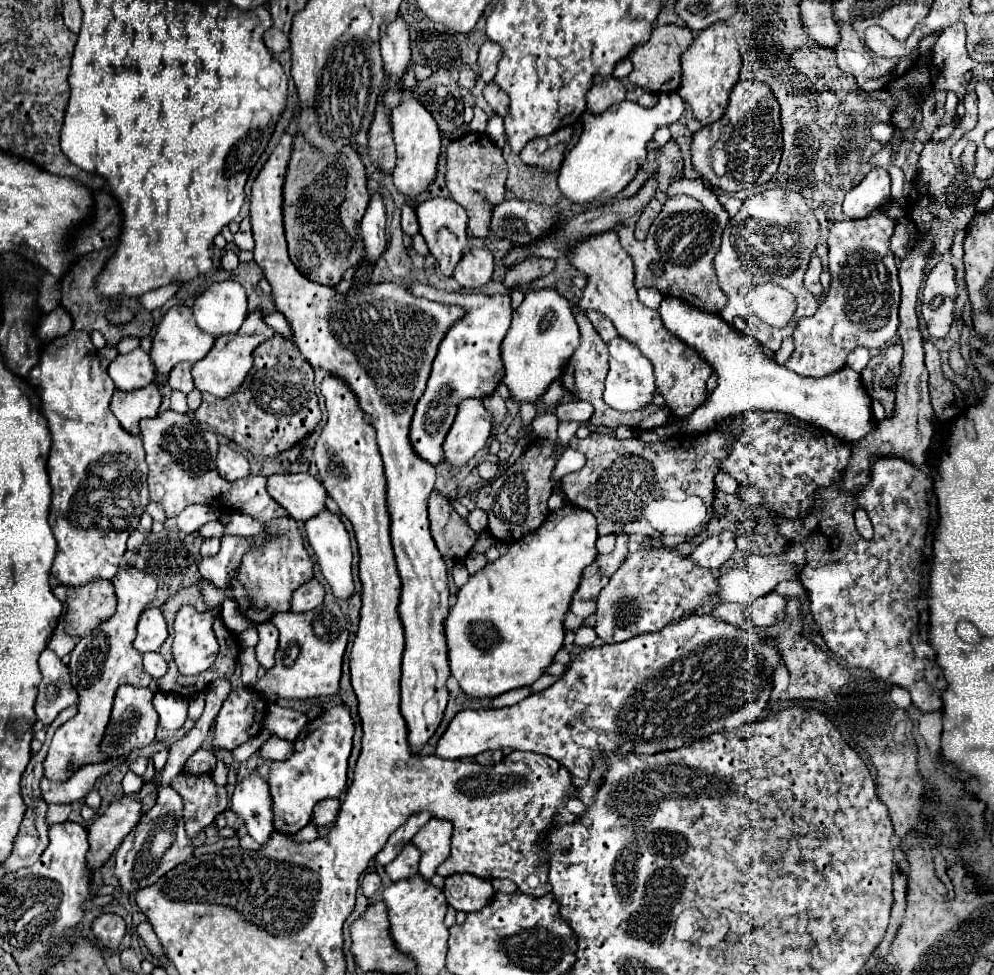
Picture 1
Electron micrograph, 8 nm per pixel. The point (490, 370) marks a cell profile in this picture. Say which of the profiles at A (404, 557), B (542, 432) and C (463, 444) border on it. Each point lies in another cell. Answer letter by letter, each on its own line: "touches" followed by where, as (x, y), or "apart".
A: touches (431, 366)
B: apart
C: touches (453, 421)

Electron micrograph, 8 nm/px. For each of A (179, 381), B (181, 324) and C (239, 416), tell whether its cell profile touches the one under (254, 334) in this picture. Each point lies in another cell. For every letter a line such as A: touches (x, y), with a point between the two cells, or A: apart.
A: touches (192, 376)
B: touches (207, 353)
C: touches (244, 376)

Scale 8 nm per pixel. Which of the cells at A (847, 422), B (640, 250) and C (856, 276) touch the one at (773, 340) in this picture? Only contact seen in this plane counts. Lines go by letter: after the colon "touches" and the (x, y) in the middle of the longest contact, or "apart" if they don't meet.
A: touches (742, 331)
B: touches (719, 285)
C: touches (804, 317)

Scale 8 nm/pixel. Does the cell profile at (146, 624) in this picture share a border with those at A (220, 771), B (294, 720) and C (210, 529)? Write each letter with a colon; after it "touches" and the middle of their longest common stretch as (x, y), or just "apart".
A: apart
B: apart
C: apart

